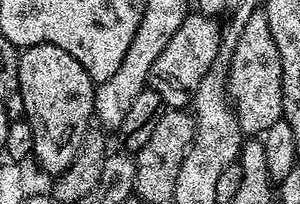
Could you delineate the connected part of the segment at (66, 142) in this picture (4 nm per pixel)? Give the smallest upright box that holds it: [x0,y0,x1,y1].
[18,44,96,177]

